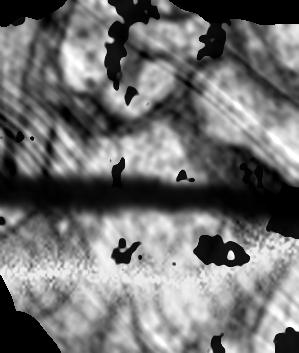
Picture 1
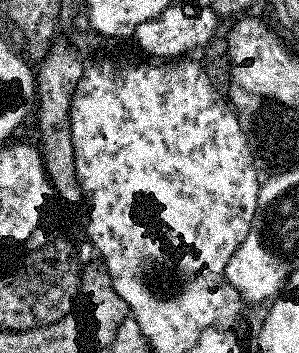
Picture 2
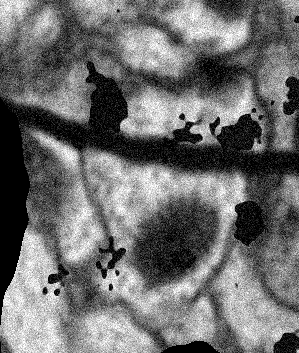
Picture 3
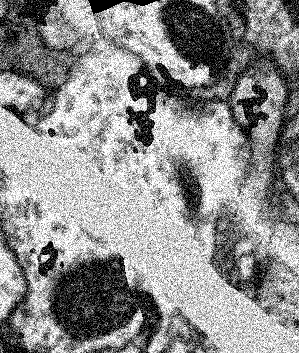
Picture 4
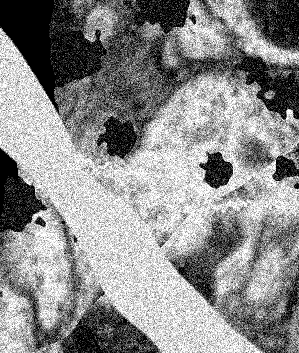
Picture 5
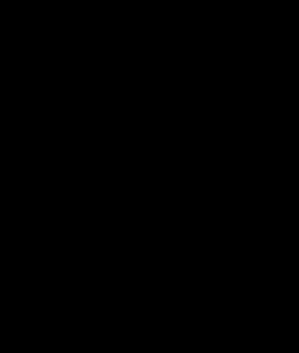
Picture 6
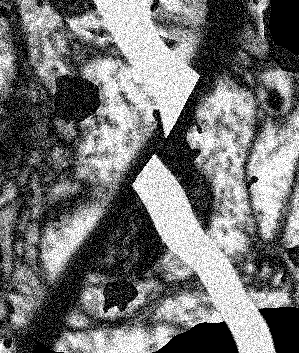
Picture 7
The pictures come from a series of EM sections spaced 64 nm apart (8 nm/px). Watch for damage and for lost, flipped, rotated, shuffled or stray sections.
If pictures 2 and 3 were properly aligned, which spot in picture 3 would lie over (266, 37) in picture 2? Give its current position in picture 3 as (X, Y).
(73, 57)

